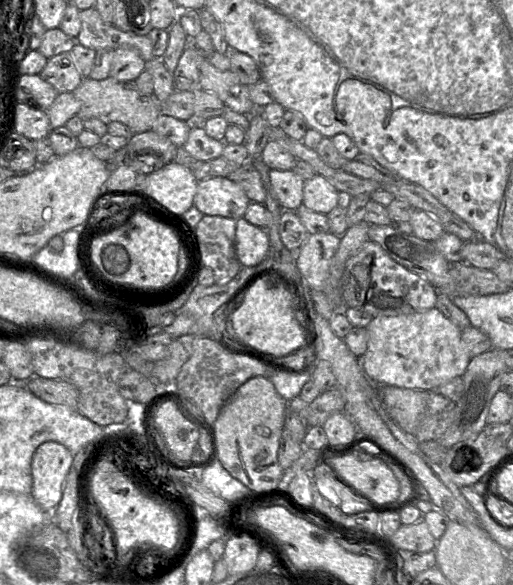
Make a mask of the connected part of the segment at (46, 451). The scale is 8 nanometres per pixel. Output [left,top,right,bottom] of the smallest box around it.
[31,441,73,512]

